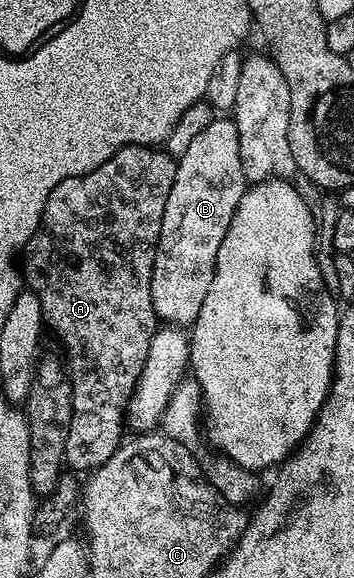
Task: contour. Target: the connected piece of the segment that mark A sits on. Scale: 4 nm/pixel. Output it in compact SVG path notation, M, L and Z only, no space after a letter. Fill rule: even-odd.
M132 142L124 144L115 149L104 164L97 166L84 176L74 176L65 178L65 182L58 184L49 194L47 205L43 211L43 220L36 227L35 234L31 238L30 244L25 249L27 256L27 272L25 268L25 280L29 283L30 291L39 295L39 300L43 303L43 311L46 319L53 327L59 331L59 336L63 339L63 344L67 347L65 355L65 367L69 373L71 381L71 421L69 430L65 438L64 461L75 468L88 468L94 470L99 468L119 449L121 439L124 437L125 413L127 404L131 400L131 395L135 393L135 384L139 380L141 370L147 361L149 352L149 342L154 338L157 331L157 317L153 298L151 297L151 268L155 264L155 247L159 245L159 235L161 234L161 218L165 214L165 202L169 202L169 190L173 190L173 178L175 177L176 157L170 156L167 152L162 152L162 147L152 146L147 142ZM79 216L87 220L87 236L79 233Z

